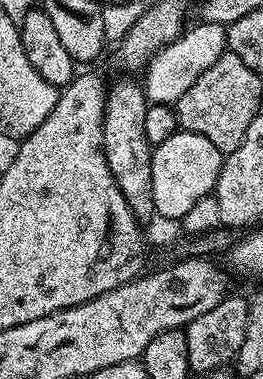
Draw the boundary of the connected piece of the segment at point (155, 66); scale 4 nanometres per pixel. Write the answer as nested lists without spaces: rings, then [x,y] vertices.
[[[197,22],[196,27],[188,26],[182,35],[179,35],[169,45],[165,45],[156,55],[147,62],[145,74],[141,79],[141,86],[147,92],[151,103],[165,103],[174,105],[193,86],[193,81],[217,61],[227,50],[227,29],[220,23]]]

